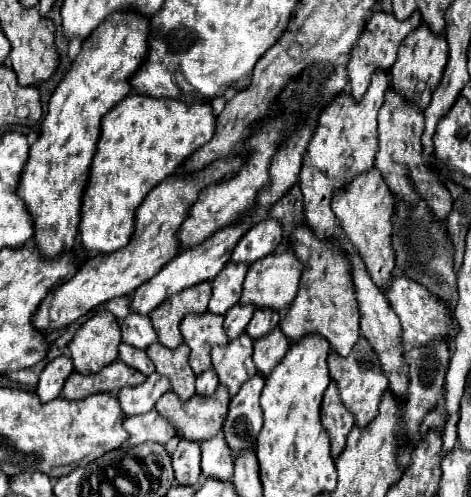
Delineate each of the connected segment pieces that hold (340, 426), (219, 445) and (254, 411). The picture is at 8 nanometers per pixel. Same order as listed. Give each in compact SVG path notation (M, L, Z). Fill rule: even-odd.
M332 381L324 393L324 401L322 401L322 425L330 435L330 443L332 443L332 459L336 459L346 443L346 435L350 433L350 429L354 427L354 415L348 413L346 405L342 403L340 391L338 391L338 383Z
M208 439L202 443L202 475L206 479L216 477L220 481L232 481L234 455L224 447L224 439Z
M256 375L256 377L248 379L248 383L244 383L244 387L238 391L236 397L230 399L230 409L228 409L228 417L224 421L222 433L224 433L226 445L234 451L234 455L256 447L256 439L252 435L258 435L262 429L262 407L260 407L262 387L264 387L264 377Z

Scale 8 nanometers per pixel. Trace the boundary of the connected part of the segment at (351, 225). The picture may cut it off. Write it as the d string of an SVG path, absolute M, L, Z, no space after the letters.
M376 167L370 169L370 173L356 175L346 187L336 191L332 197L332 211L334 211L336 219L340 221L354 251L362 257L372 281L380 289L384 289L388 285L388 279L392 279L392 269L394 269L394 251L390 245L392 207L394 207L394 197L390 193L382 173Z

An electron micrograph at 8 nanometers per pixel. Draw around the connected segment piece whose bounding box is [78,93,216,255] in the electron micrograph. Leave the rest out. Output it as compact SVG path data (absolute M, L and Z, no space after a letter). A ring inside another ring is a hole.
M130 93L112 111L108 111L102 119L100 139L96 143L90 177L86 183L86 191L82 195L80 225L78 225L82 247L86 251L98 251L106 255L122 249L132 237L134 213L138 205L144 201L144 197L150 193L152 187L156 187L162 179L172 175L174 169L178 169L194 151L198 151L204 143L212 139L214 123L216 117L212 115L210 103L186 105L176 99L156 99L138 93Z

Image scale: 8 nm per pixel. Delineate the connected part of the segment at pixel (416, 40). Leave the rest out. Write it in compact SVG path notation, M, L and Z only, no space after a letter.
M420 23L400 45L398 61L392 65L392 85L398 87L398 91L404 91L412 99L412 103L420 103L420 107L428 107L432 91L442 79L444 67L448 63L448 43L444 35L436 35L426 23Z

